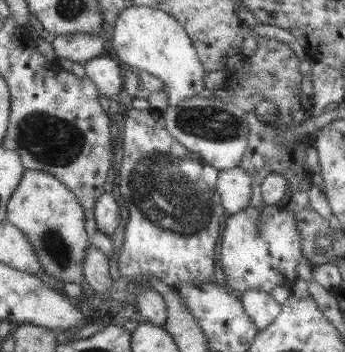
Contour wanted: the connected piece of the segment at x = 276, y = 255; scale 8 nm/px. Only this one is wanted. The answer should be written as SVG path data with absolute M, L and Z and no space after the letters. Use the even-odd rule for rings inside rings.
M263 203L262 209L249 205L239 213L230 214L225 221L219 253L225 281L236 294L248 289L271 293L279 284L291 289L299 278L295 267L306 260L295 216L279 204Z

